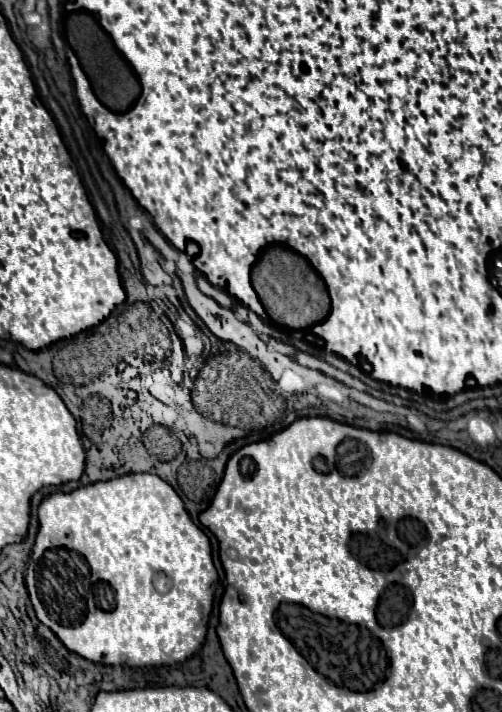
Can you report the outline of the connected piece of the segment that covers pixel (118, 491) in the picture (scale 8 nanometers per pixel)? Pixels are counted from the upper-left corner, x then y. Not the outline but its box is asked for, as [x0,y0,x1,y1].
[24,473,218,667]

